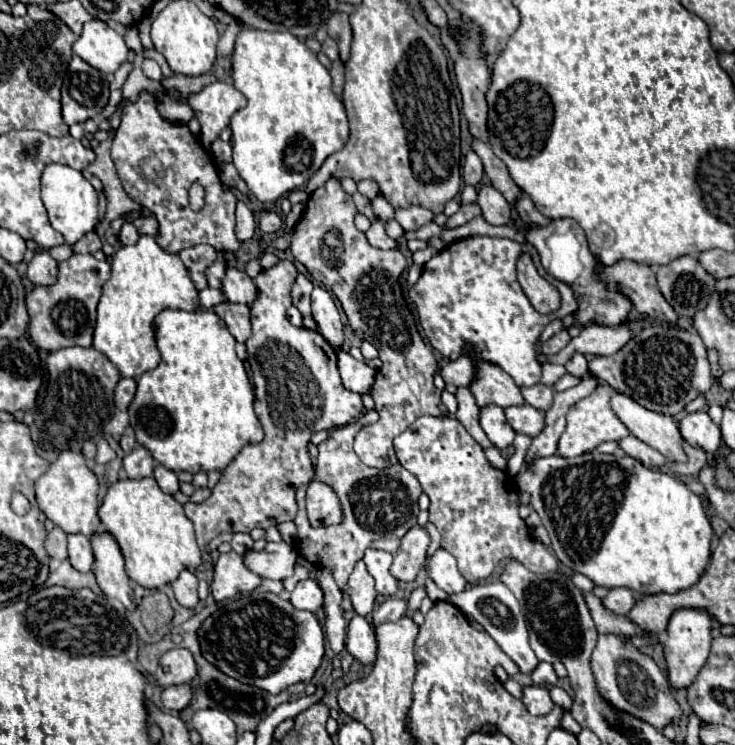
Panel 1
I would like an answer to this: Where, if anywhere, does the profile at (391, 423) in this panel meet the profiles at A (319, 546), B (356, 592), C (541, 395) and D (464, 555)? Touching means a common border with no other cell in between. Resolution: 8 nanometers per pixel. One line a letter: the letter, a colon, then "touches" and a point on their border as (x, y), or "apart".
A: touches (358, 456)
B: apart
C: apart
D: touches (406, 428)

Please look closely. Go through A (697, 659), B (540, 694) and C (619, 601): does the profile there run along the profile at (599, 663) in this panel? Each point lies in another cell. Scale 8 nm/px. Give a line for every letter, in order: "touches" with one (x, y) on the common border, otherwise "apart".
A: touches (669, 682)
B: apart
C: apart

